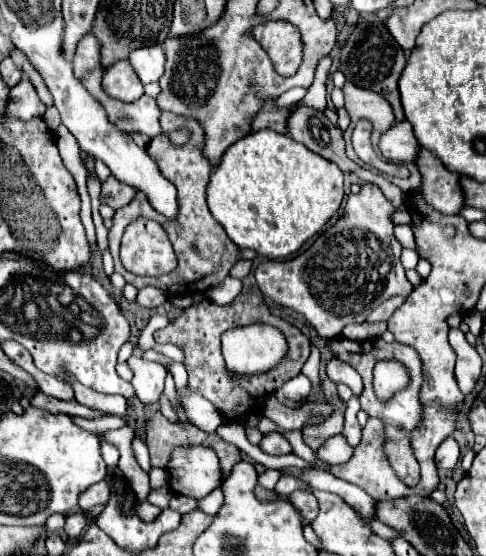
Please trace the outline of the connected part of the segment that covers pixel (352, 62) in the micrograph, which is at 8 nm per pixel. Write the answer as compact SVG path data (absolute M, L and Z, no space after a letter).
M370 19L358 21L352 27L350 37L346 39L346 43L340 49L338 69L346 75L346 79L350 83L354 83L362 89L380 93L394 107L396 121L404 121L404 111L402 111L400 93L398 93L398 77L404 67L406 67L404 51L402 51L402 47L398 47L398 43L390 35L390 31L386 31L384 21L370 21Z

